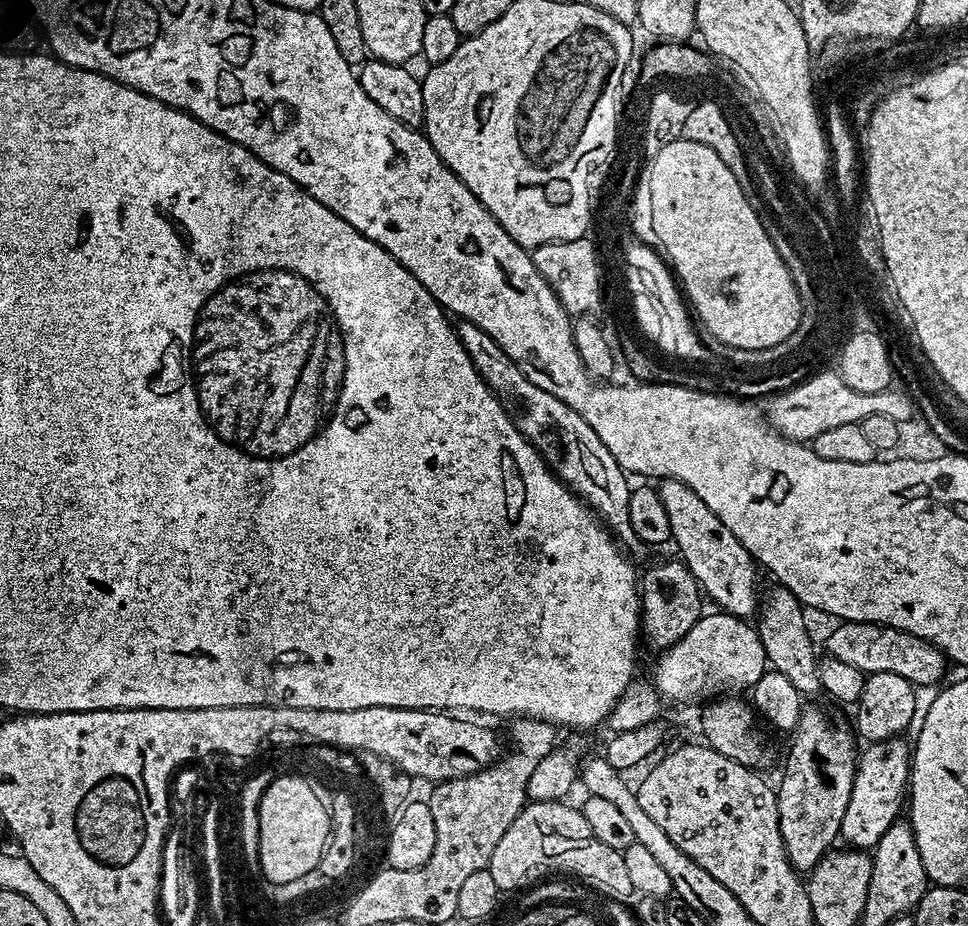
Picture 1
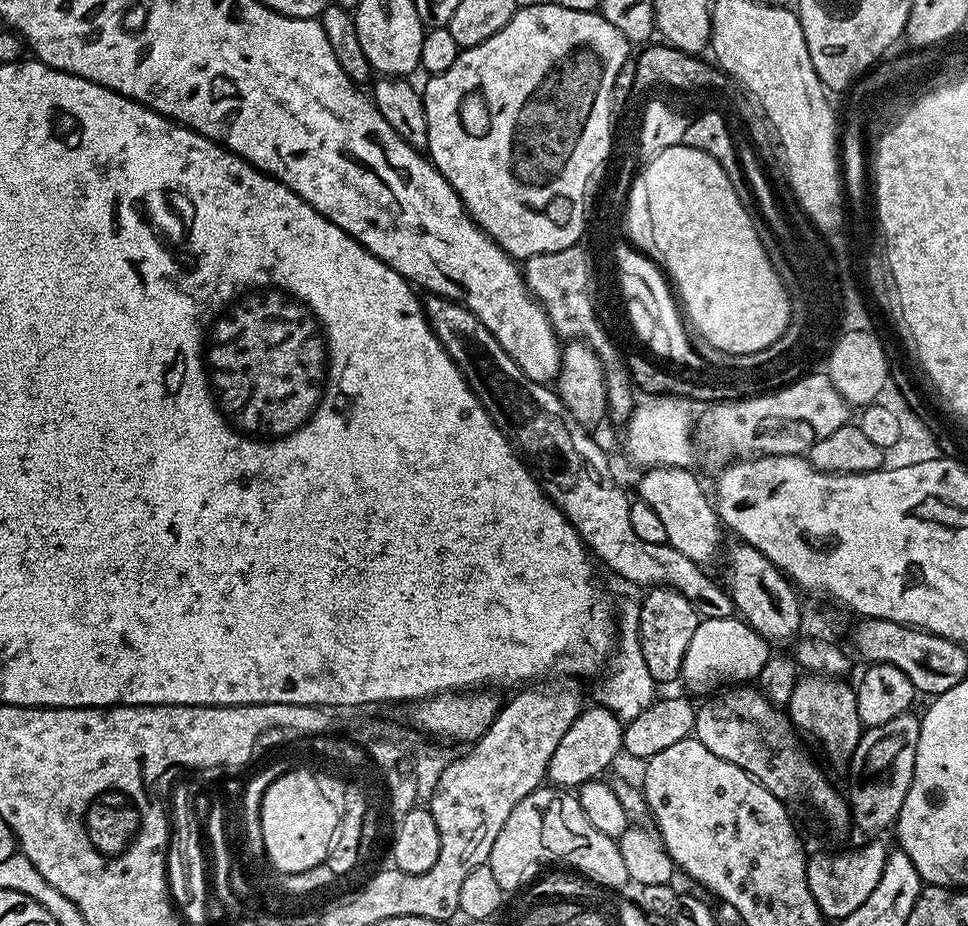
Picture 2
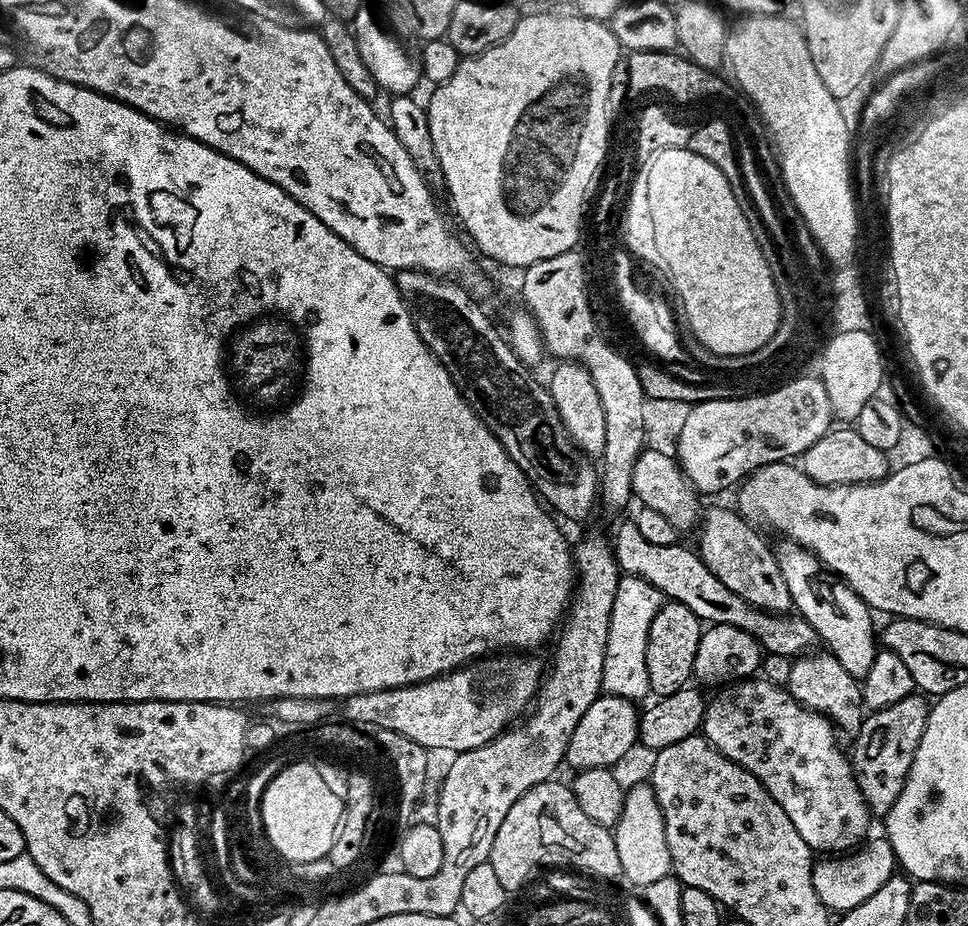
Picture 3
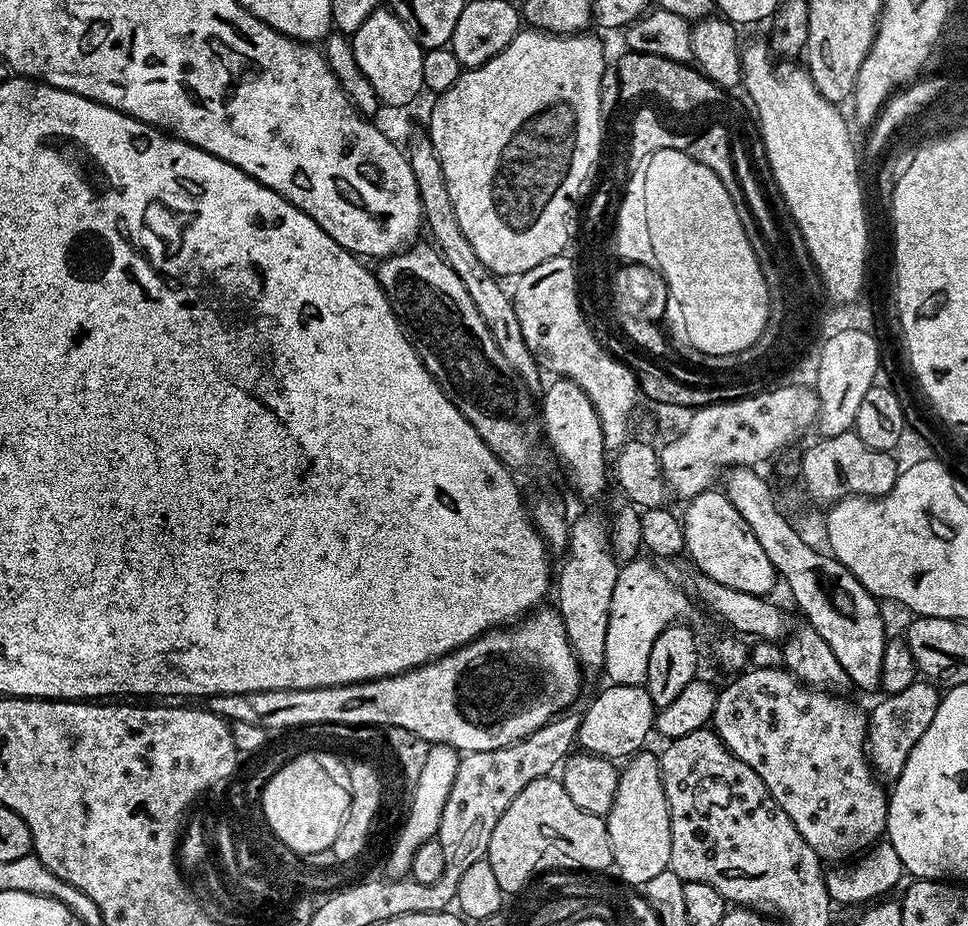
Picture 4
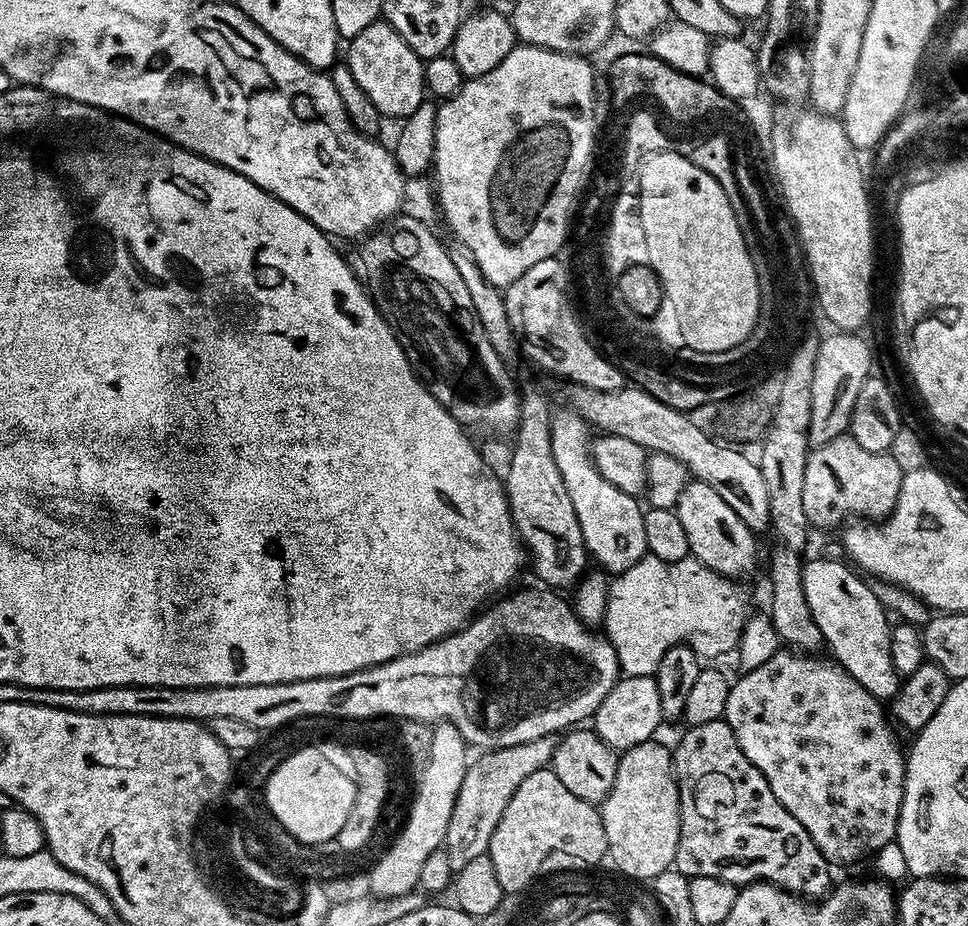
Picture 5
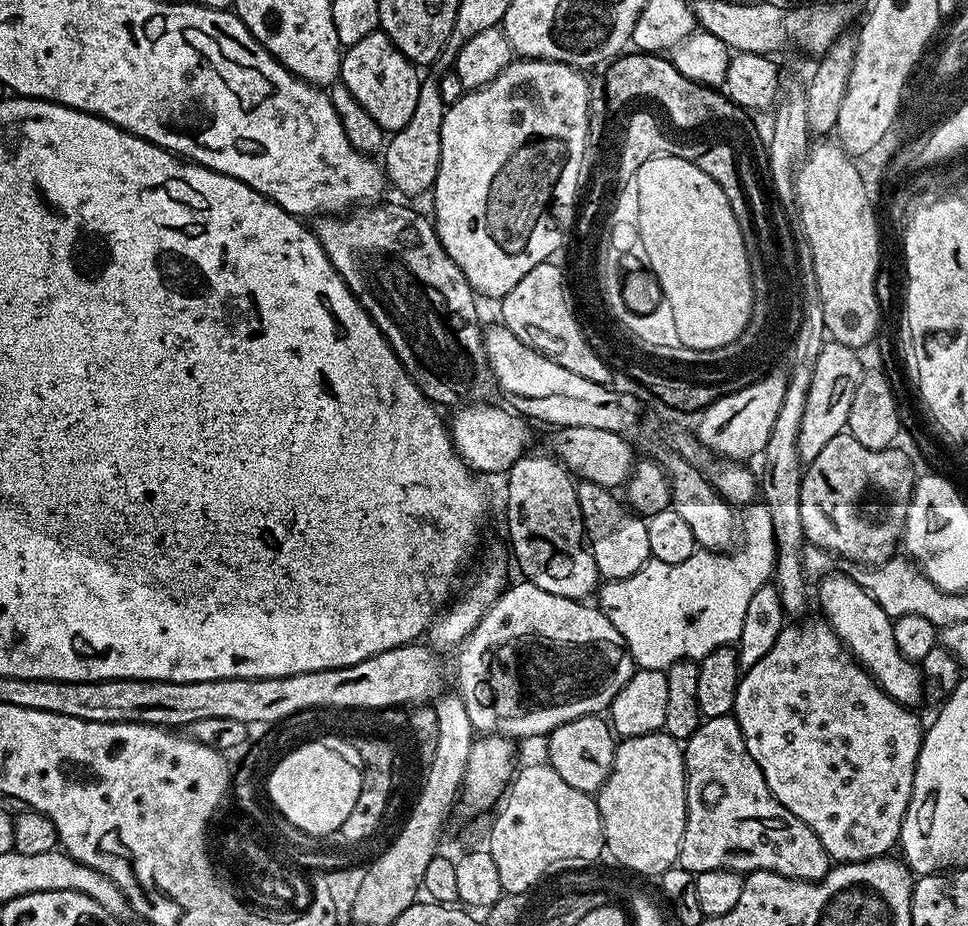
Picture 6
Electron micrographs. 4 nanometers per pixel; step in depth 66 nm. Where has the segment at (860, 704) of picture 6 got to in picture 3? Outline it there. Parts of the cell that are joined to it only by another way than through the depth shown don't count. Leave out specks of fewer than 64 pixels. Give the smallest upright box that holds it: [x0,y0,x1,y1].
[704,678,870,854]

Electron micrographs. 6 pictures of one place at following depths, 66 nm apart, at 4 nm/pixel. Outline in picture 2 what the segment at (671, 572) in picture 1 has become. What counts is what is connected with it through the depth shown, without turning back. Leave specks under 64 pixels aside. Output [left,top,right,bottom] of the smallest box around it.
[640,588,702,682]

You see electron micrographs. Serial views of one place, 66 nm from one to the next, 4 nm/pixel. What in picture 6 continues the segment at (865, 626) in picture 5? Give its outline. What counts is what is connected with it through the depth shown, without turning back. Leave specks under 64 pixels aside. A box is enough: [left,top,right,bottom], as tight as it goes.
[817,572,924,708]

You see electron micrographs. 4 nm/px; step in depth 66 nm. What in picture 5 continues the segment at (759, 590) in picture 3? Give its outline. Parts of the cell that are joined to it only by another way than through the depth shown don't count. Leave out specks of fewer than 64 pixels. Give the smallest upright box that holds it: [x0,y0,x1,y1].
[674,478,757,578]

